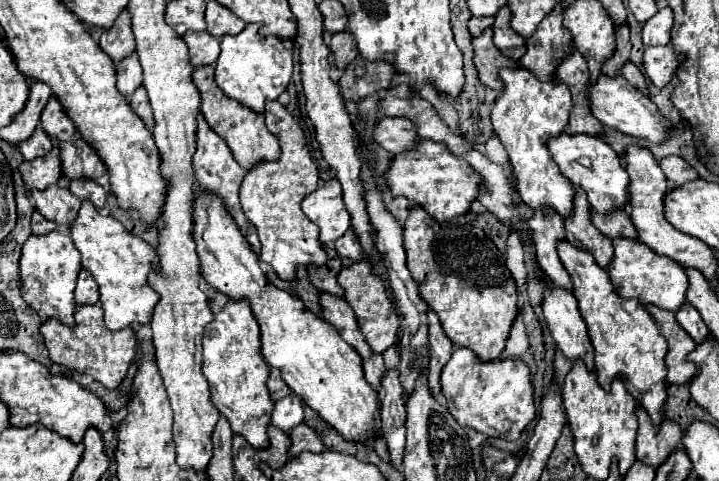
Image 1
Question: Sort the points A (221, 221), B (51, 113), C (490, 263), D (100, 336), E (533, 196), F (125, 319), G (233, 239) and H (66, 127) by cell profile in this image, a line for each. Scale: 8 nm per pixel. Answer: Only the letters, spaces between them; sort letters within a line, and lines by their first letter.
A G
B H
C
D
E
F

